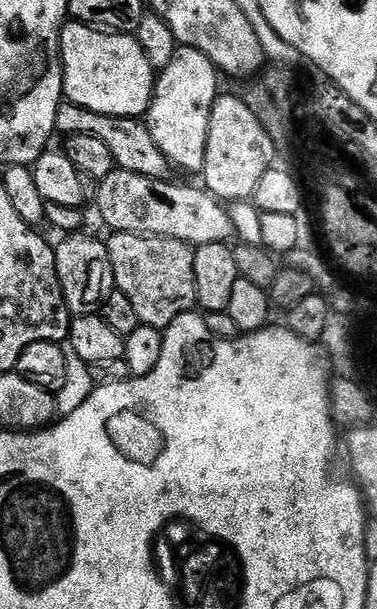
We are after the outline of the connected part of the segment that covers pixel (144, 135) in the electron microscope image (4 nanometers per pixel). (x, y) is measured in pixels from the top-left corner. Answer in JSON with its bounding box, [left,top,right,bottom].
[57,101,170,179]

